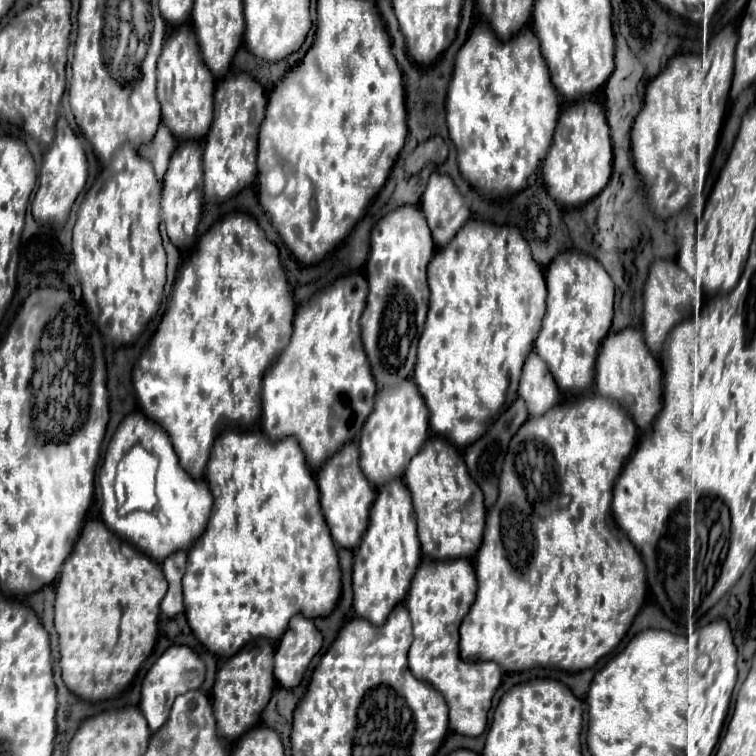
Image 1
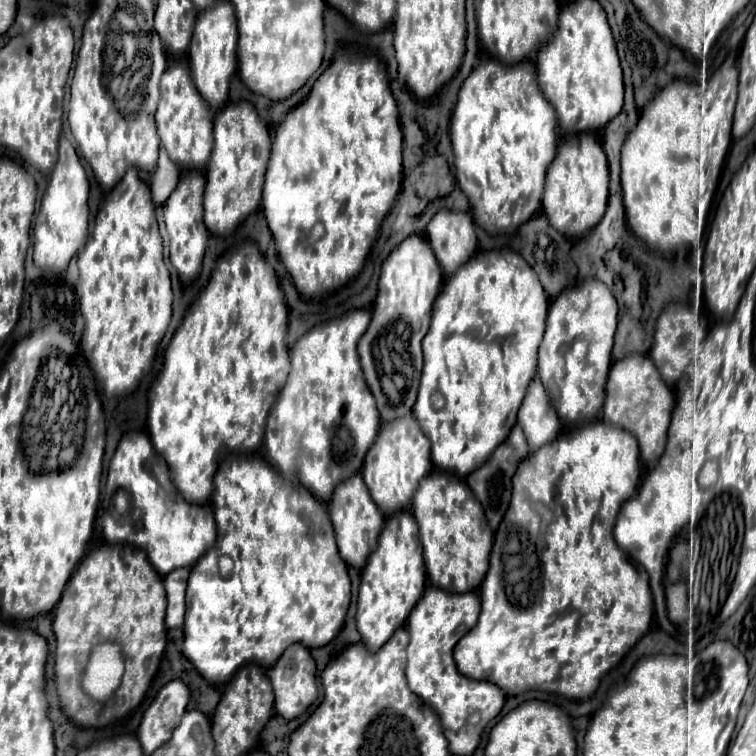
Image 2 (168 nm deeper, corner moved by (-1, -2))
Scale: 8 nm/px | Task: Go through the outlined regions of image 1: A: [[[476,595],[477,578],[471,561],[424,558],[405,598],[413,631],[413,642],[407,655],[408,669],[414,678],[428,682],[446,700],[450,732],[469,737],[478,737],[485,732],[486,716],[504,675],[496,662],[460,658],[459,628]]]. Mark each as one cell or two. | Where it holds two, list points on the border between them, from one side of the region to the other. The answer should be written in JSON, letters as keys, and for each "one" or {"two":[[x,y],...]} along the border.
{"A":"one"}

